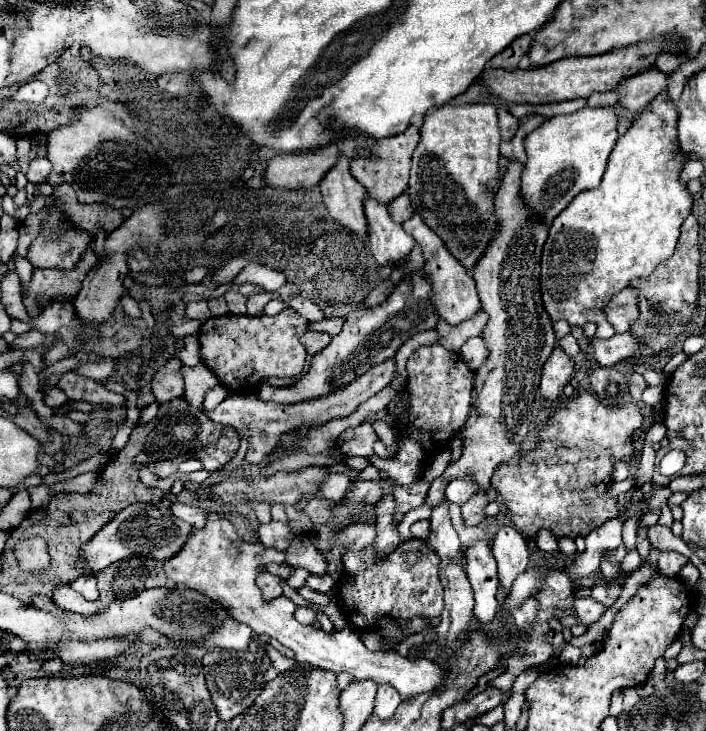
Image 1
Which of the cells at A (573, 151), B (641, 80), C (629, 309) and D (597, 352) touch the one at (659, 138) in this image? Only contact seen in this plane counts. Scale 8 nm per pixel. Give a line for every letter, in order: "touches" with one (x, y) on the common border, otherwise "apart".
A: touches (589, 189)
B: touches (651, 100)
C: touches (605, 314)
D: touches (605, 338)

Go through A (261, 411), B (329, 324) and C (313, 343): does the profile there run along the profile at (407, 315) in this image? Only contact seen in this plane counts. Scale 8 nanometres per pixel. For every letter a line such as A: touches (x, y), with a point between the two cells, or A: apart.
A: touches (324, 395)
B: touches (341, 328)
C: touches (324, 347)

